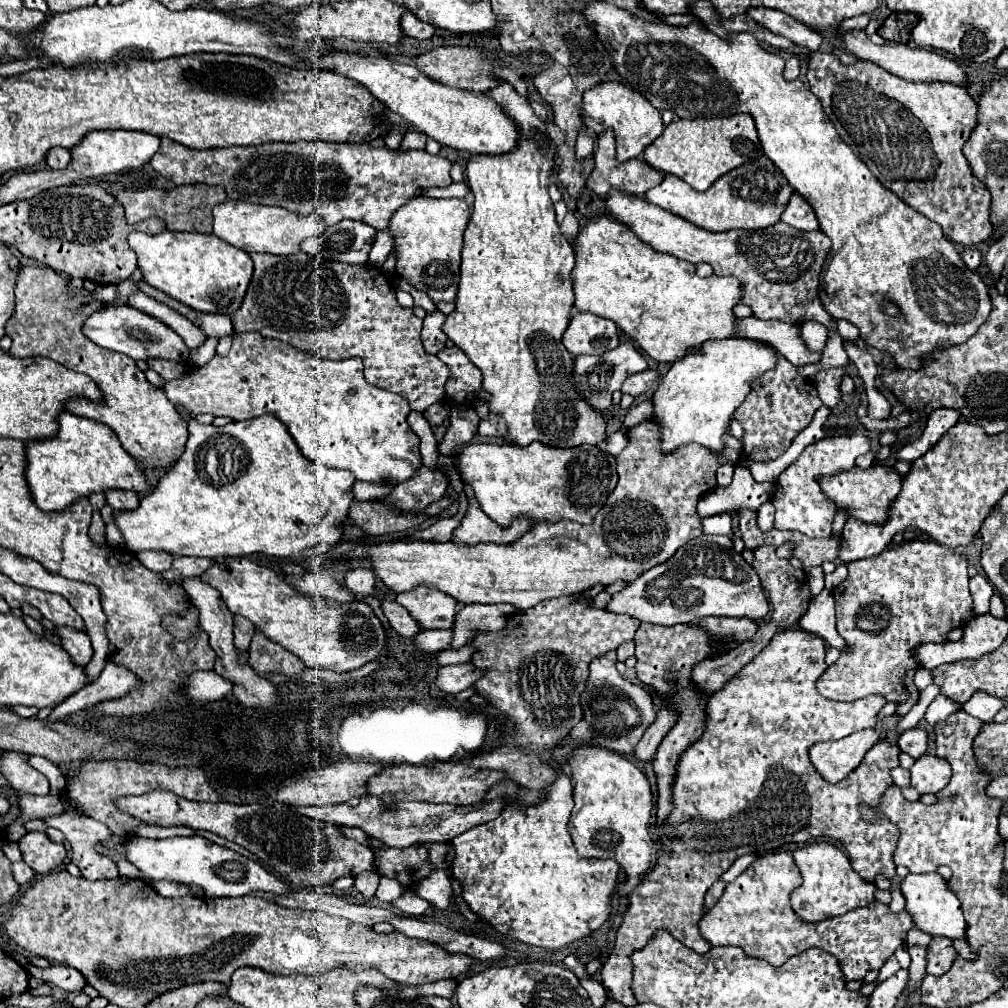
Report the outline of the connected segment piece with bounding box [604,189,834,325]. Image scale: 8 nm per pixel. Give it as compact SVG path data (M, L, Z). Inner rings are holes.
M618 189L608 191L608 199L604 199L604 205L620 223L630 227L636 235L640 235L640 239L646 245L650 245L652 249L662 251L662 253L672 253L678 259L686 259L690 263L700 263L700 261L708 263L708 265L712 265L716 275L732 275L732 277L740 279L740 283L742 283L740 303L748 305L754 313L754 317L778 319L778 321L792 323L792 325L798 325L803 321L810 321L810 319L824 323L824 325L834 325L834 319L826 313L826 309L822 307L820 297L818 297L820 271L822 271L824 259L830 251L830 239L820 229L800 231L800 229L792 229L786 223L776 223L776 225L770 225L768 229L758 229L758 231L710 233L706 229L700 229L700 227L688 223L686 219L682 219L670 211L664 211L662 207L648 203L642 197L632 197L632 195L622 193Z

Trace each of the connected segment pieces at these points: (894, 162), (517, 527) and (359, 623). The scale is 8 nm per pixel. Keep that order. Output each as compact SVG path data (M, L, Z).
M760 7L748 9L748 13L772 33L810 49L806 77L812 93L820 99L824 113L844 143L854 149L884 187L894 191L906 205L936 221L944 235L962 247L978 245L992 235L988 221L990 193L976 179L962 153L962 145L978 121L978 105L966 87L952 83L910 83L870 61L844 65L834 53L818 51L816 47L822 43L820 33L794 17Z
M464 487L468 499L470 499L470 509L464 517L464 521L460 523L460 527L454 531L454 543L464 543L464 545L476 545L476 543L512 543L518 537L522 537L524 533L528 533L534 525L528 525L528 521L524 521L524 517L520 517L520 521L514 521L512 525L508 525L508 529L504 529L502 525L496 525L492 519L488 519L478 503L474 501L472 489Z
M246 557L232 559L228 566L214 563L200 579L222 593L222 601L234 615L250 619L270 641L280 643L308 667L330 669L336 673L352 671L374 661L384 647L384 627L366 601L336 603L300 591L296 593L294 587L284 583L282 575L268 567L260 567Z

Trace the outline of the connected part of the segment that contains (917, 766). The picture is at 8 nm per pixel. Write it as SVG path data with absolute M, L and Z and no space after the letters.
M936 755L918 757L910 771L912 771L910 785L918 793L938 793L952 775L948 761L936 757Z

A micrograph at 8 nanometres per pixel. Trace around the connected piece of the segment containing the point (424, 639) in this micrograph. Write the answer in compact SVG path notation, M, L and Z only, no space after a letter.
M422 629L414 637L416 647L426 653L442 651L450 645L450 641L452 641L452 629Z

